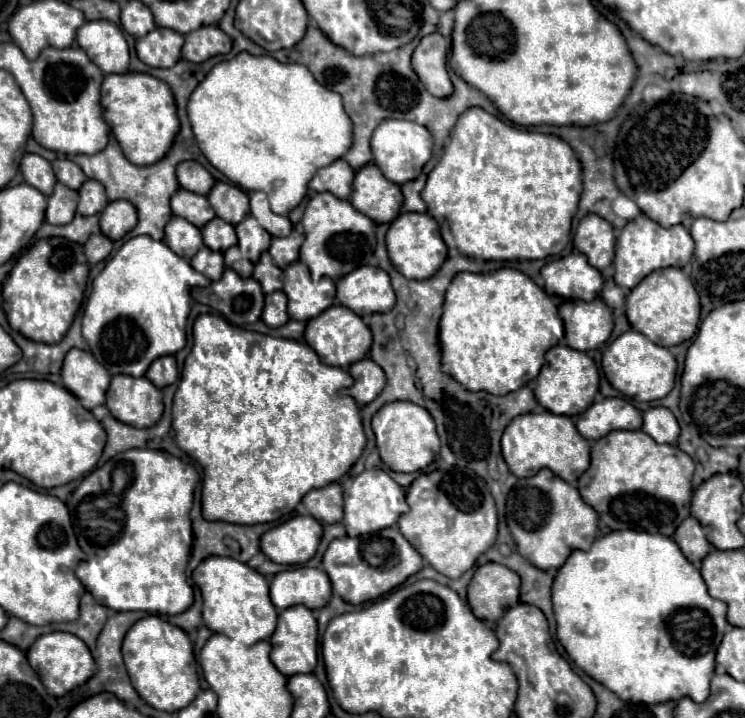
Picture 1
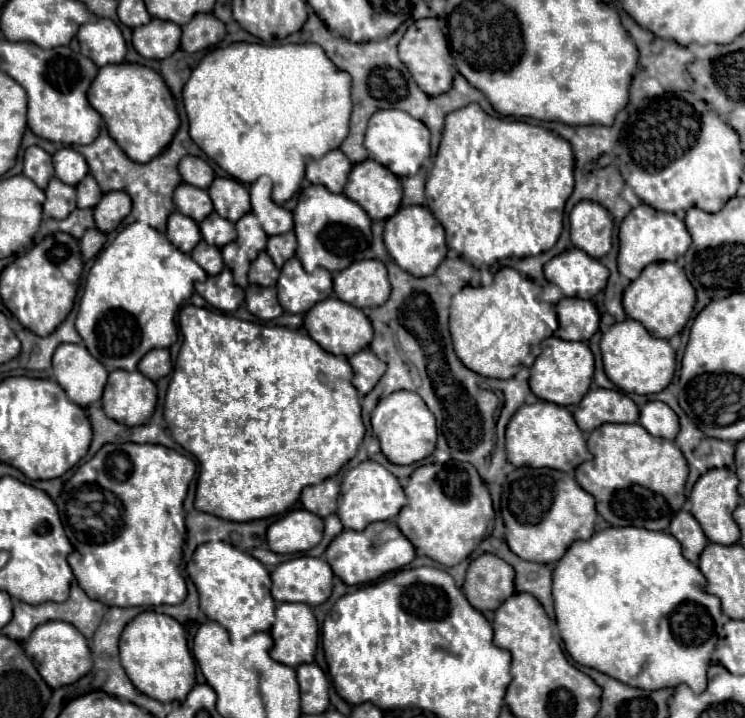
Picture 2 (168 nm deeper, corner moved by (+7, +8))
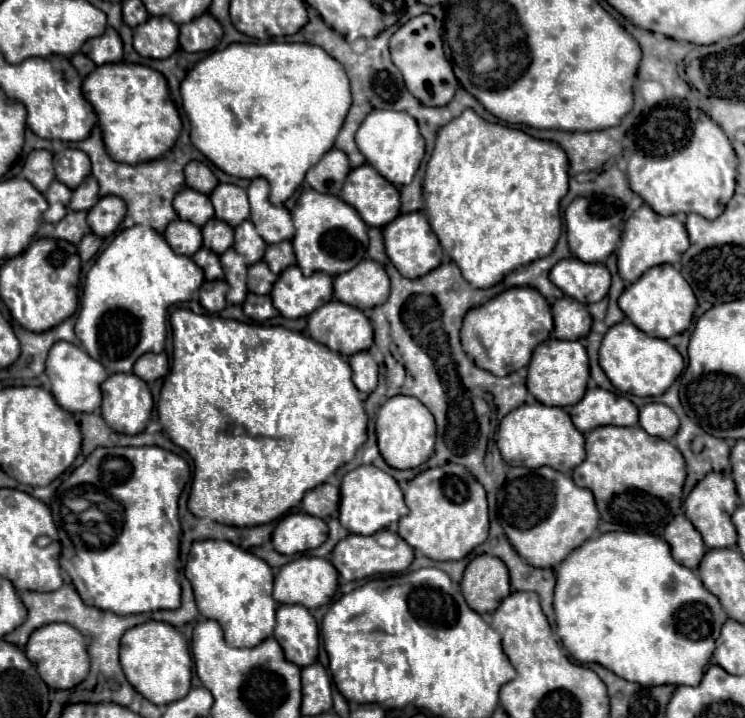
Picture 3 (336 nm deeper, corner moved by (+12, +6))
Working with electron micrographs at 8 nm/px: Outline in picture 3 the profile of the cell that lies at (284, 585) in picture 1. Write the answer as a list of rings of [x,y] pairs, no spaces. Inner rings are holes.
[[[300,557],[280,567],[280,571],[276,573],[272,595],[280,603],[298,603],[298,605],[304,605],[306,609],[316,609],[320,605],[326,605],[334,597],[336,589],[338,589],[338,571],[328,559]]]

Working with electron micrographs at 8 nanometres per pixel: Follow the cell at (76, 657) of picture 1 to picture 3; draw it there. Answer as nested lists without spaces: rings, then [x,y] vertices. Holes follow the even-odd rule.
[[[52,623],[36,629],[26,645],[26,657],[36,665],[40,677],[50,689],[72,689],[82,683],[90,671],[84,635],[68,623]]]

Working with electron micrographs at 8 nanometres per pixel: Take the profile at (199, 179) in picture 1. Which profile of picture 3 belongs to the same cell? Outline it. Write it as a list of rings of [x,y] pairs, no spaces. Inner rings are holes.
[[[200,161],[188,163],[186,169],[184,169],[184,173],[186,173],[186,185],[190,189],[196,189],[196,191],[204,193],[204,195],[212,193],[212,189],[218,185],[218,179],[210,171],[210,167],[204,165],[204,163],[200,163]]]

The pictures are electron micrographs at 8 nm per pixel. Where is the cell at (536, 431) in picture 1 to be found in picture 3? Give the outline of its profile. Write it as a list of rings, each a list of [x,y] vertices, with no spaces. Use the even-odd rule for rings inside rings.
[[[542,403],[522,405],[510,411],[498,425],[498,449],[508,465],[524,467],[552,467],[570,473],[584,461],[584,435],[574,427],[570,415],[562,407],[548,407]]]

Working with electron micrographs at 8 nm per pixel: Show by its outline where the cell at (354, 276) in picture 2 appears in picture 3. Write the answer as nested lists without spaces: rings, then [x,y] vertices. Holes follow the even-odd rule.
[[[372,259],[360,261],[348,273],[334,277],[334,297],[356,309],[382,305],[390,293],[390,279],[384,267]]]

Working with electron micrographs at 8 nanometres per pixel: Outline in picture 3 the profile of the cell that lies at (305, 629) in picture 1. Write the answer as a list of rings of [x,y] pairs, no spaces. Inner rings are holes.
[[[280,605],[276,611],[276,641],[282,645],[286,659],[308,667],[318,657],[318,623],[302,605]]]

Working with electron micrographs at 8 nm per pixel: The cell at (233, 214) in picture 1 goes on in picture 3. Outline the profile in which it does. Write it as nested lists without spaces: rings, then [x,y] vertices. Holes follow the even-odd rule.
[[[220,183],[212,193],[210,193],[212,205],[216,209],[216,219],[226,221],[228,225],[236,227],[242,221],[250,217],[250,205],[248,205],[248,195],[244,189],[236,185],[224,185]]]

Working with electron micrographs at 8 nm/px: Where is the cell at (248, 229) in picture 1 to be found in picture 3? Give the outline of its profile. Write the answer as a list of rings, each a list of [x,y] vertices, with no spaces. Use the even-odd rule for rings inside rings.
[[[252,221],[240,223],[234,231],[236,231],[234,249],[246,259],[246,265],[254,265],[256,261],[260,261],[266,251],[266,242],[258,235]]]

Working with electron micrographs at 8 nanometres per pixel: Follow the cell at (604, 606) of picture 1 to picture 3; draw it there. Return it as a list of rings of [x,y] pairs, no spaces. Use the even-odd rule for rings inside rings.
[[[612,531],[612,533],[602,533],[596,539],[588,539],[584,545],[574,549],[556,569],[556,593],[554,593],[554,611],[556,611],[556,627],[558,627],[558,637],[562,645],[568,649],[568,653],[582,663],[600,663],[618,677],[624,677],[626,681],[636,681],[640,685],[698,685],[706,663],[710,661],[714,649],[716,649],[716,639],[720,635],[720,629],[724,621],[728,619],[718,597],[712,595],[700,581],[700,577],[692,569],[684,569],[684,565],[676,563],[670,555],[668,543],[662,537],[650,535],[650,533],[622,533],[622,531]]]

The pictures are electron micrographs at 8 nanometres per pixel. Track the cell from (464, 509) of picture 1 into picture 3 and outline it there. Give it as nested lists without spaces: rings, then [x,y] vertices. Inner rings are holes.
[[[446,463],[442,467],[418,473],[404,491],[410,513],[398,521],[398,535],[414,549],[434,561],[464,559],[476,545],[488,537],[486,491],[478,479],[462,465]]]

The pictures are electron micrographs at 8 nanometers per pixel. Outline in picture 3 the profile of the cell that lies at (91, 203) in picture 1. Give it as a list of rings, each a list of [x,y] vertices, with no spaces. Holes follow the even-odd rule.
[[[88,175],[82,181],[82,185],[72,191],[70,209],[72,211],[88,211],[94,207],[96,201],[98,201],[98,181],[92,175]]]

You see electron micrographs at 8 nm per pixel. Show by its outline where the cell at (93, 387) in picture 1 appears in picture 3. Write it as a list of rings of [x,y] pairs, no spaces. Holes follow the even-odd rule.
[[[58,341],[52,345],[48,359],[46,359],[46,375],[50,379],[50,391],[56,399],[56,403],[68,411],[68,413],[92,413],[100,407],[102,401],[102,391],[100,385],[106,381],[108,373],[106,369],[92,357],[88,357],[88,353],[78,347],[72,345],[68,341]]]

